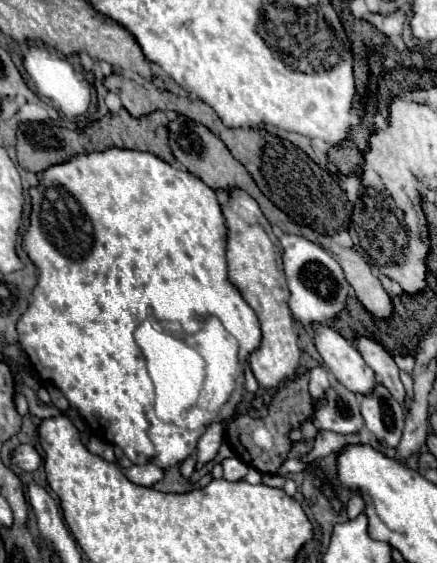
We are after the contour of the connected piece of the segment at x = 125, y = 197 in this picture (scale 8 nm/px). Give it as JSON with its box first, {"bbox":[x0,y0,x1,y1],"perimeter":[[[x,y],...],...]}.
{"bbox":[16,146,260,470],"perimeter":[[[114,146],[104,152],[76,154],[70,162],[46,168],[38,176],[38,186],[30,188],[28,194],[32,210],[22,250],[34,262],[38,282],[30,306],[16,324],[20,348],[28,354],[36,372],[54,382],[70,406],[80,410],[94,436],[120,446],[132,464],[154,462],[164,470],[176,466],[196,452],[200,434],[182,434],[182,422],[162,422],[154,414],[154,384],[134,342],[138,322],[147,318],[154,330],[168,332],[200,352],[206,362],[200,408],[218,410],[228,400],[236,378],[241,377],[226,406],[216,412],[220,420],[234,416],[245,391],[238,344],[242,362],[260,344],[258,318],[226,276],[226,226],[214,190],[194,174],[174,168],[150,152]]]}

